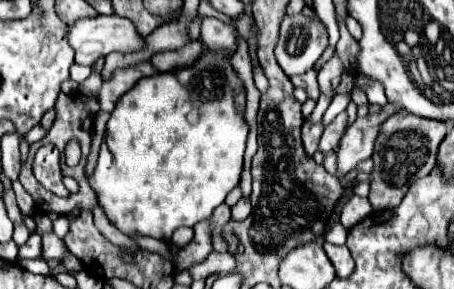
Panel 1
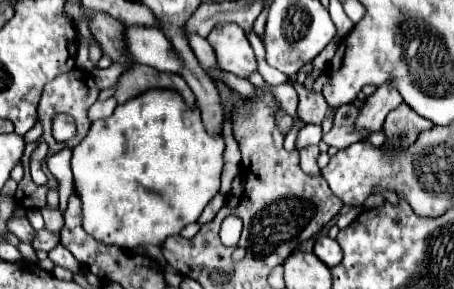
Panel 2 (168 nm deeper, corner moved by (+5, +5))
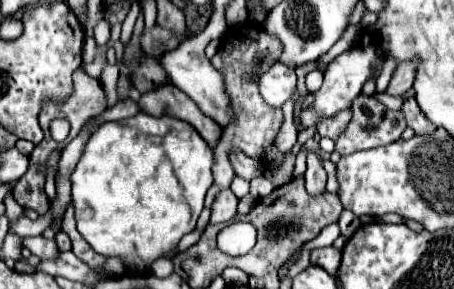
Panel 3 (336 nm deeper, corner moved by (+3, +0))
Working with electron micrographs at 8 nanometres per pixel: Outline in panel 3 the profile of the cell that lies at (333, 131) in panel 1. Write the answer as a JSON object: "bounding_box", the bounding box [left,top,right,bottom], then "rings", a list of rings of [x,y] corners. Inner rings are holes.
{"bounding_box":[334,95,406,155],"rings":[[[360,95],[352,103],[352,119],[346,131],[336,139],[334,151],[350,155],[354,151],[388,145],[398,141],[404,129],[406,121],[402,111],[390,111],[376,97]]]}

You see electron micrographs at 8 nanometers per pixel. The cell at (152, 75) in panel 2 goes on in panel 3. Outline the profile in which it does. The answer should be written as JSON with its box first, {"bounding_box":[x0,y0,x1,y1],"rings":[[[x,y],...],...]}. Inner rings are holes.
{"bounding_box":[138,83,220,147],"rings":[[[164,83],[164,85],[156,87],[154,91],[144,93],[138,101],[138,107],[140,107],[140,111],[144,111],[148,115],[158,117],[162,113],[168,113],[172,117],[188,121],[190,125],[194,125],[198,129],[198,133],[206,139],[206,143],[210,147],[214,147],[218,143],[218,137],[220,137],[218,123],[214,119],[210,119],[208,115],[204,115],[200,111],[200,107],[172,83]]]}

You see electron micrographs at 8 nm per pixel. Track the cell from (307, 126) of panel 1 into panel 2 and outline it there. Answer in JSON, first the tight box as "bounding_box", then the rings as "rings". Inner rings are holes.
{"bounding_box":[300,146,320,176],"rings":[[[308,146],[304,150],[300,150],[300,166],[306,174],[310,176],[318,176],[320,168],[318,168],[318,146]]]}

